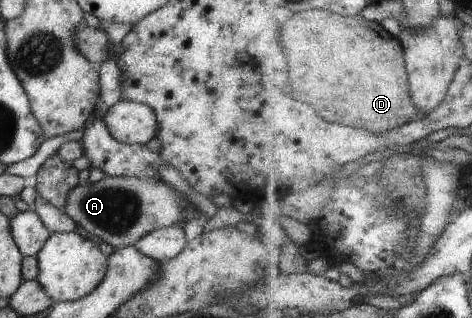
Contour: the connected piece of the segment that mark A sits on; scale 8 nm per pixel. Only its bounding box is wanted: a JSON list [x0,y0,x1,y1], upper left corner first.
[63,176,187,249]

